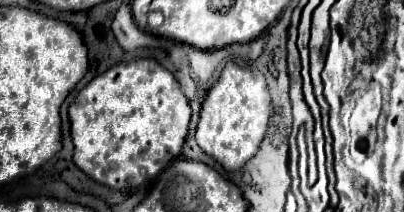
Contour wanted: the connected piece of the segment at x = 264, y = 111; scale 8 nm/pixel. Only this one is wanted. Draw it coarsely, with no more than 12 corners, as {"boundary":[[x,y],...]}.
{"boundary":[[229,61],[195,141],[239,171],[271,111],[265,77]]}

